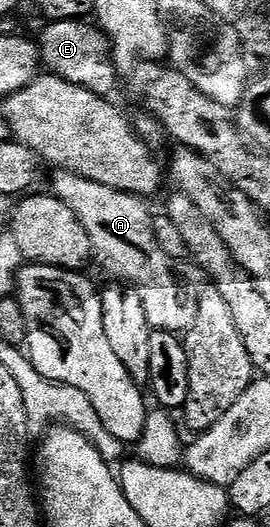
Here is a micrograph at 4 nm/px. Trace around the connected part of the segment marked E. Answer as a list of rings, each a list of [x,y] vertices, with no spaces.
[[[56,19],[48,22],[47,28],[40,33],[39,39],[37,38],[39,61],[50,74],[56,75],[58,79],[64,79],[73,85],[89,89],[94,95],[107,97],[110,96],[110,91],[115,87],[115,63],[111,60],[113,47],[98,26],[92,25],[90,27],[89,24],[90,22],[78,19]]]

